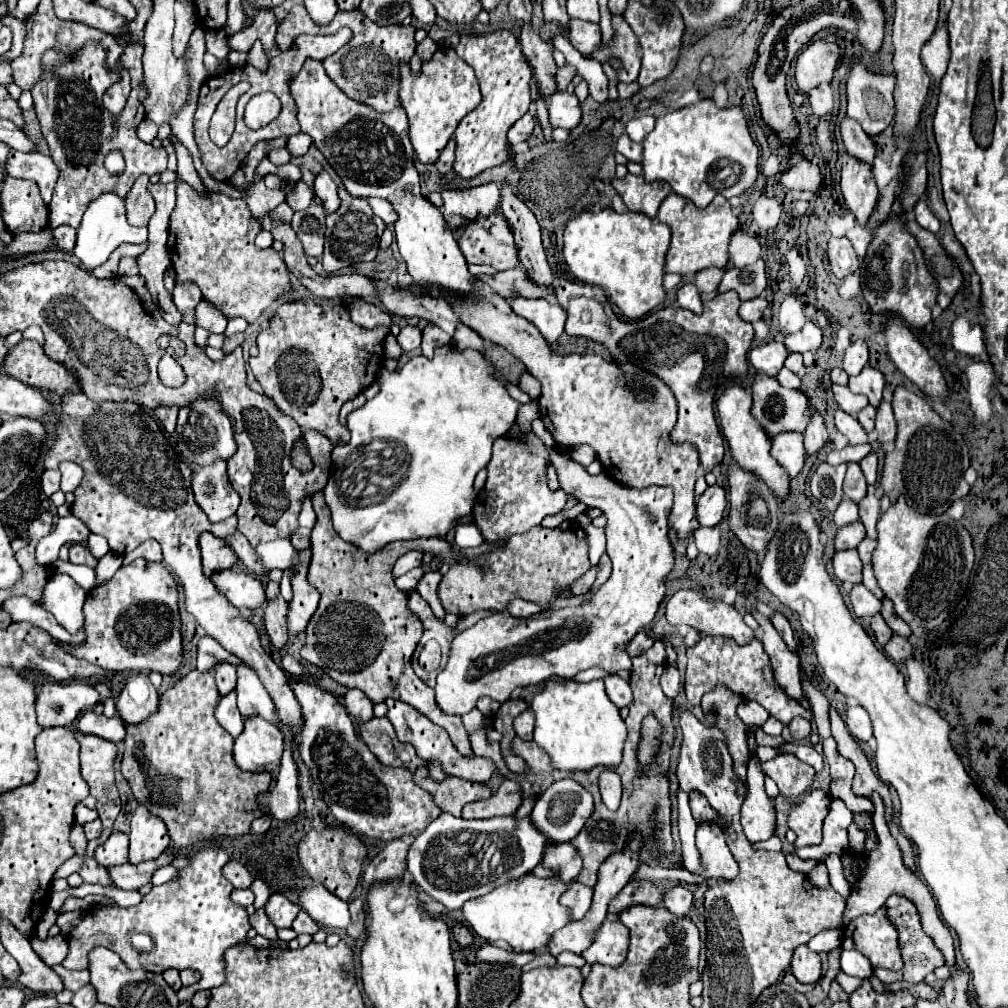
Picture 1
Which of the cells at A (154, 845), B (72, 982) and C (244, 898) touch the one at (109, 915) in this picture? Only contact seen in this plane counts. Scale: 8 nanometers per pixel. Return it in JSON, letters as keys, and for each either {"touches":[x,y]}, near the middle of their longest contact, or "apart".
{"A":"apart","B":{"touches":[72,969]},"C":{"touches":[235,902]}}

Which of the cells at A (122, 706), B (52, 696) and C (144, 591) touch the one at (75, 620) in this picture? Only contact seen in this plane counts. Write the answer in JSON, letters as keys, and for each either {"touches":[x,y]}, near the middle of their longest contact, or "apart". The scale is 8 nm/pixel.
{"A":"apart","B":"apart","C":{"touches":[82,611]}}

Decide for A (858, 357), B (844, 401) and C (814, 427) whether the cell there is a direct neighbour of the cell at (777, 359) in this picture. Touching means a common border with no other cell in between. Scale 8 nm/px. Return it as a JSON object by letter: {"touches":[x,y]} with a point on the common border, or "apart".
{"A":"apart","B":"apart","C":"apart"}

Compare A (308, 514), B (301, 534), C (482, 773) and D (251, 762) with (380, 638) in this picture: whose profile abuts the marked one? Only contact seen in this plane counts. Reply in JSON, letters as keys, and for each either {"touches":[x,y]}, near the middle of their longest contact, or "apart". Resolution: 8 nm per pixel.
{"A":{"touches":[314,512]},"B":{"touches":[309,538]},"C":{"touches":[433,723]},"D":"apart"}

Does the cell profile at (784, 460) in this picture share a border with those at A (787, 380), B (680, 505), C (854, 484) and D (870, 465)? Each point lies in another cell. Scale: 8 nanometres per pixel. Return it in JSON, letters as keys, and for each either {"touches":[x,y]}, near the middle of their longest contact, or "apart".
{"A":"apart","B":"apart","C":"apart","D":"apart"}

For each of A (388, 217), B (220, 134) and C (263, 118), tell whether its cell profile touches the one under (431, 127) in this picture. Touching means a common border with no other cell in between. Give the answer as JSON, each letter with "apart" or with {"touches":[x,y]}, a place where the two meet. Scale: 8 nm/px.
{"A":"apart","B":"apart","C":"apart"}

